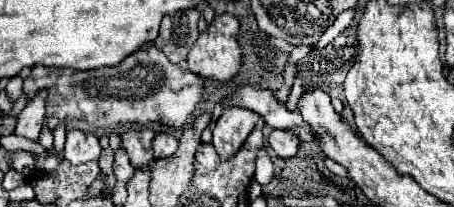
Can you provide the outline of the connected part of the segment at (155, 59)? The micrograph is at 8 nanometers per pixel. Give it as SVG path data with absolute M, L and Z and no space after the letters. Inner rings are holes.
M147 46L129 54L121 64L97 70L67 70L67 68L47 68L35 66L31 76L23 84L27 98L33 98L39 90L47 90L47 126L57 128L59 122L73 118L87 120L97 130L115 130L125 122L163 122L181 128L189 118L193 118L203 92L203 80L179 64L171 64L165 54Z

